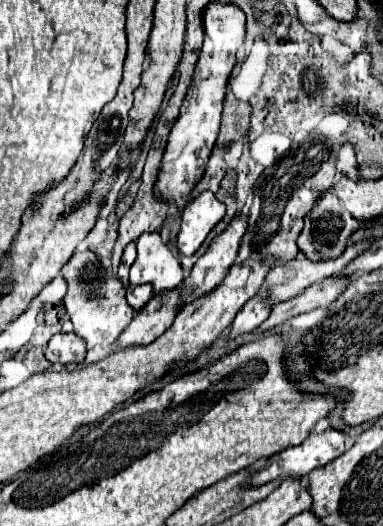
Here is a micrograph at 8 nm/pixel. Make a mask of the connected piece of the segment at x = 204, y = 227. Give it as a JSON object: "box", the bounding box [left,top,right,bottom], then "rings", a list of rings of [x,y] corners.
{"box":[176,193,226,255],"rings":[[[200,193],[186,205],[182,213],[182,229],[176,237],[176,247],[184,255],[194,255],[208,233],[216,227],[216,223],[224,217],[226,207],[222,201],[216,199],[214,193]]]}

